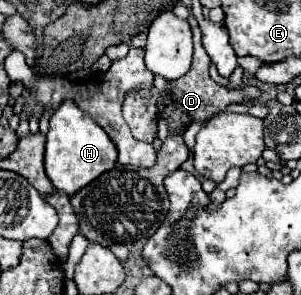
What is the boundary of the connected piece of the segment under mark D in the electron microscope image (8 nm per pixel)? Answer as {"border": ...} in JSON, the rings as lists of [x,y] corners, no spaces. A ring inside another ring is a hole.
{"border":[[[192,22],[192,32],[194,32],[194,60],[192,60],[192,68],[188,70],[188,74],[184,74],[178,80],[168,82],[168,86],[166,86],[166,90],[162,94],[154,86],[152,88],[132,88],[128,92],[128,96],[124,98],[122,114],[124,114],[124,120],[130,126],[132,136],[136,140],[154,142],[160,120],[168,122],[168,130],[170,132],[184,134],[186,128],[192,122],[204,122],[210,116],[224,112],[230,104],[242,104],[244,96],[260,98],[260,90],[254,88],[254,86],[246,86],[242,90],[226,90],[224,86],[218,86],[208,74],[210,56],[206,54],[204,46],[202,46],[202,30],[194,22]]]}

